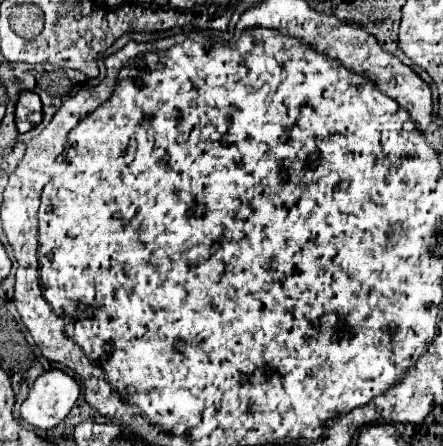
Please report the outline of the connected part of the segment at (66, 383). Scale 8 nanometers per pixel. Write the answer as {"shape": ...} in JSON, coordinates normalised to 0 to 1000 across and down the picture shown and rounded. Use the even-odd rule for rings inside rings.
{"shape":[[[140,830],[99,834],[45,910],[45,933],[77,960],[113,964],[131,955],[176,897],[176,857]]]}

